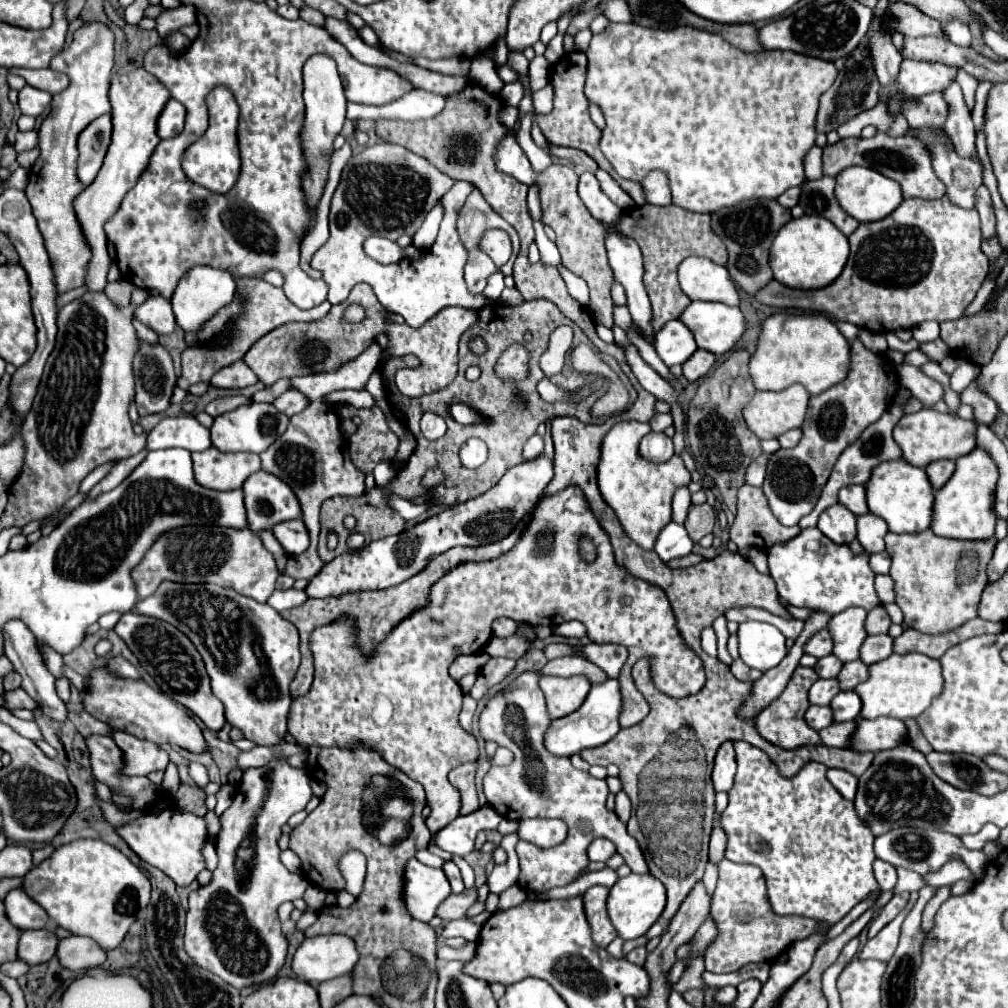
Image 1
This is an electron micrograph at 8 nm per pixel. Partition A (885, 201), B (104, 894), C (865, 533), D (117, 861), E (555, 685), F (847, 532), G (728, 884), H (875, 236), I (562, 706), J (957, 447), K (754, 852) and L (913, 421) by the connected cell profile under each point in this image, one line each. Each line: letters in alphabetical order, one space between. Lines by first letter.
A
B D
C
E I
F
G
H
J L
K

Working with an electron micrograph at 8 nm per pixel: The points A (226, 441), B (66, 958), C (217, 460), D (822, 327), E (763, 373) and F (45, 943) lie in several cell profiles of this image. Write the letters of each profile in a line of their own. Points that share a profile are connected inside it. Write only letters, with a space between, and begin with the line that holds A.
A
B
C
D E
F

